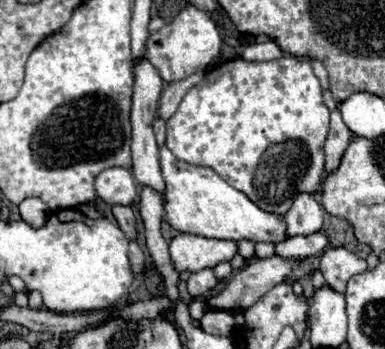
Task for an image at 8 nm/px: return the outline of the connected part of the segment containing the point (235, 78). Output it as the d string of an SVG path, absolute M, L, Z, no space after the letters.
M284 55L280 59L272 59L272 61L244 61L240 57L226 61L218 67L214 67L212 71L208 71L202 81L198 85L194 85L184 99L180 101L178 111L168 119L166 123L166 147L180 159L180 161L188 161L190 165L204 165L214 169L224 181L228 181L228 185L232 185L234 189L242 191L254 205L258 205L260 209L268 211L268 213L276 213L278 217L284 217L284 213L288 213L288 209L292 207L292 201L296 199L296 193L316 193L322 185L322 177L324 177L324 141L328 135L328 123L330 123L330 111L322 101L322 87L318 77L312 71L312 65L306 57L294 57L294 55Z

